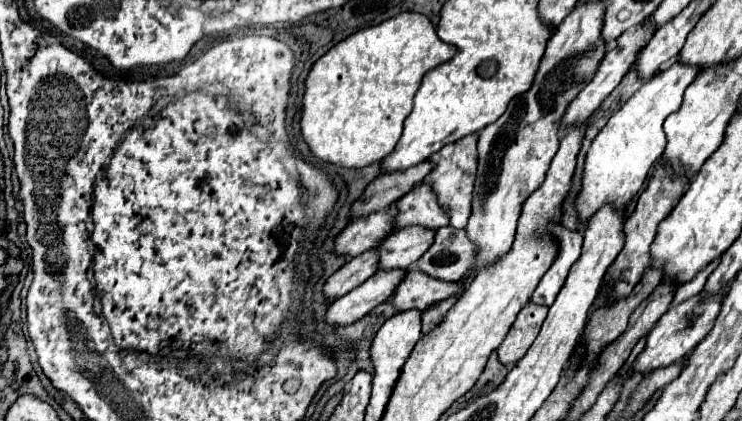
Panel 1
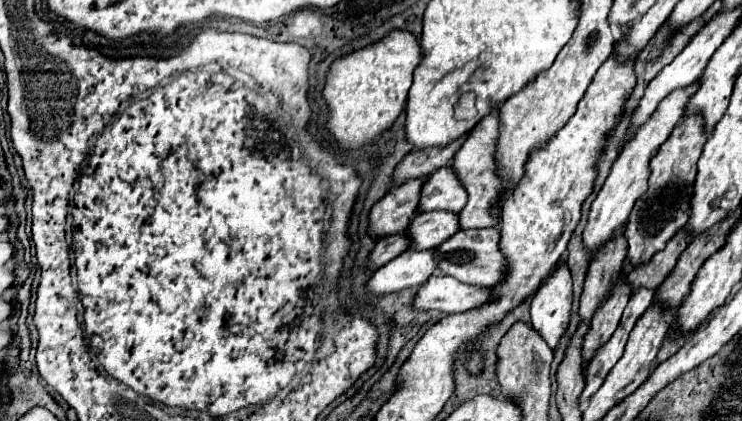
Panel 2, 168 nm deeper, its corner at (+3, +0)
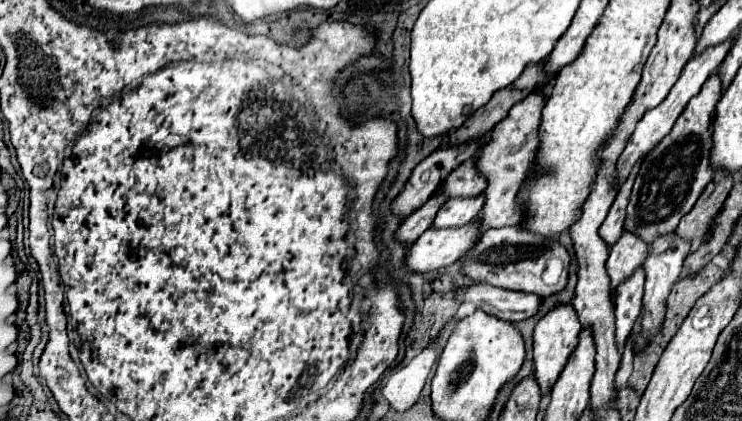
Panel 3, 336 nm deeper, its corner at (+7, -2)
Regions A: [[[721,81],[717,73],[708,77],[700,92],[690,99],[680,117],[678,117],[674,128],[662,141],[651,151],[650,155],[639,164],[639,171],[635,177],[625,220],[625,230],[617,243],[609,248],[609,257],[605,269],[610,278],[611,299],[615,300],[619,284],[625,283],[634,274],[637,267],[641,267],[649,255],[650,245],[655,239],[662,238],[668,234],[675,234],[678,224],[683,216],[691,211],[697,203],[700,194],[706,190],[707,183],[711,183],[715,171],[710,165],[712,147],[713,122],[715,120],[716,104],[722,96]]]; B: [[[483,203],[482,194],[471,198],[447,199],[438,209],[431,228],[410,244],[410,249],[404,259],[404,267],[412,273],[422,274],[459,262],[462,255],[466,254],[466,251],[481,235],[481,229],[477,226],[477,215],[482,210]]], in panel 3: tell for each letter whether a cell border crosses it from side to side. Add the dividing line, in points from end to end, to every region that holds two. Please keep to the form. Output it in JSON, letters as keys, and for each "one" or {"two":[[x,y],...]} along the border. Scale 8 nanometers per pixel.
{"A":{"two":[[625,230],[635,234],[649,245]]},"B":{"two":[[476,220],[470,220],[456,228],[430,228]]}}

